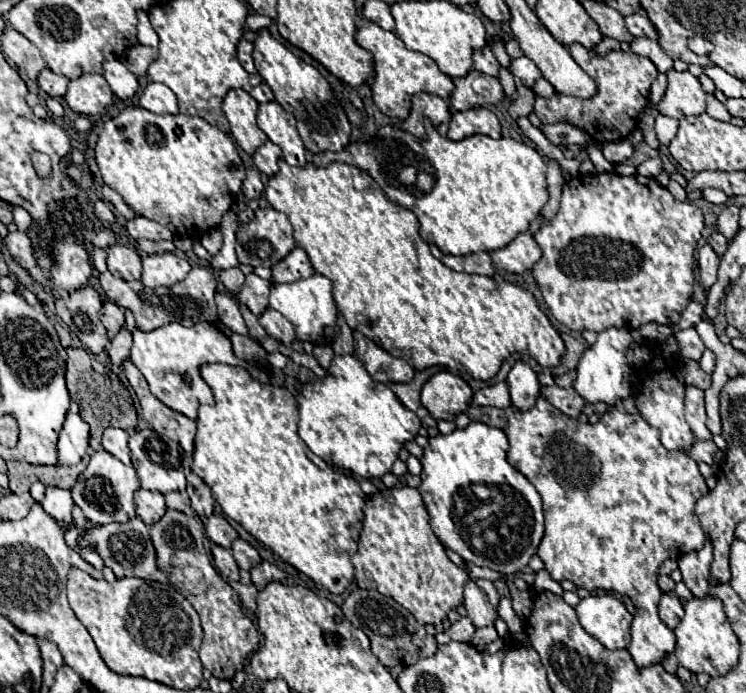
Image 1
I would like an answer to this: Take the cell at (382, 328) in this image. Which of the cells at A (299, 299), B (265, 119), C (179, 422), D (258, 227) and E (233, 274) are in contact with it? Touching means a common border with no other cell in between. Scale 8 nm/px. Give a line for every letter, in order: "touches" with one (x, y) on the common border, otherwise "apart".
A: touches (331, 289)
B: touches (294, 165)
C: apart
D: touches (288, 220)
E: apart

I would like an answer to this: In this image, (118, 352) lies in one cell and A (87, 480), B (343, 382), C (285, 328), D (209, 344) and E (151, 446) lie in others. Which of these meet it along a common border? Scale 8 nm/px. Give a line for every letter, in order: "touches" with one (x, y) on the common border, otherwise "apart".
A: apart
B: apart
C: apart
D: touches (132, 341)
E: apart

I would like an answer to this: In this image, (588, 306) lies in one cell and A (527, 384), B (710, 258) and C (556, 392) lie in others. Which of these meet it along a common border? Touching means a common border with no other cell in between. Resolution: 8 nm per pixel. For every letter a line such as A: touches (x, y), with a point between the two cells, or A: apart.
A: apart
B: touches (695, 262)
C: apart

